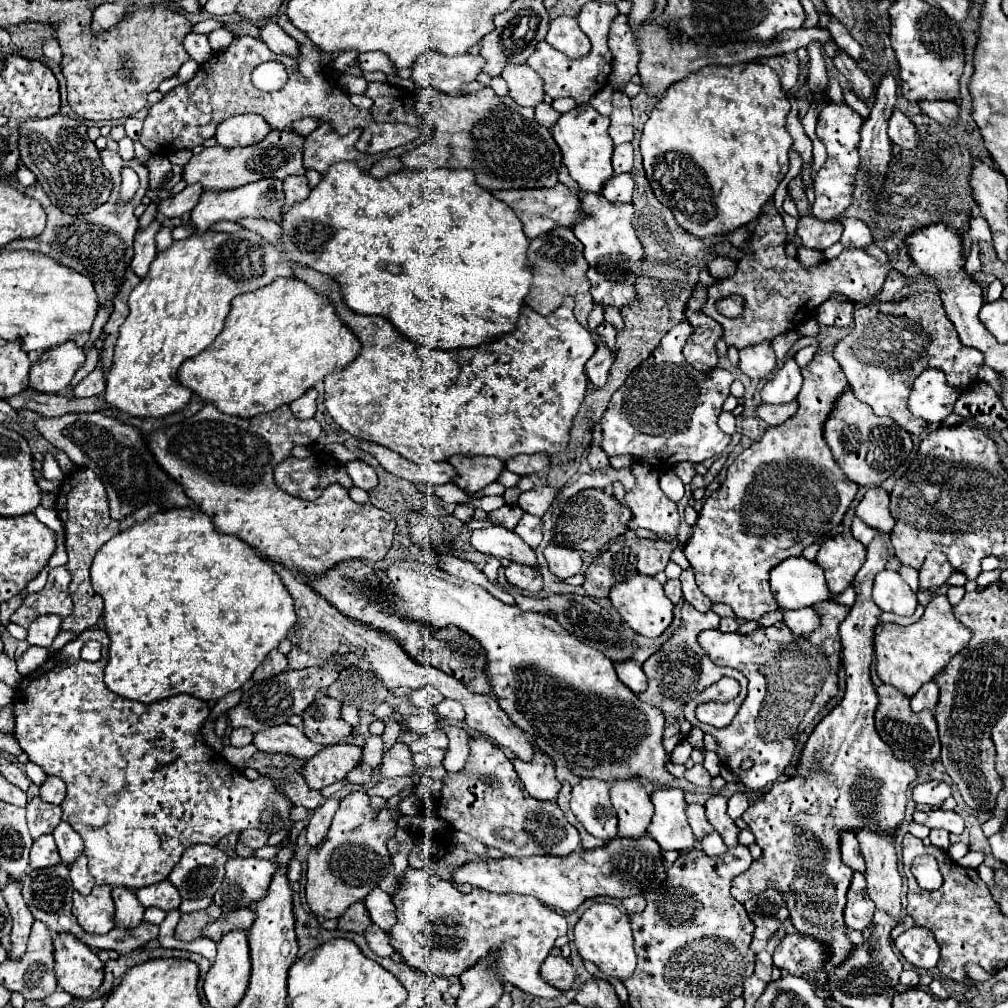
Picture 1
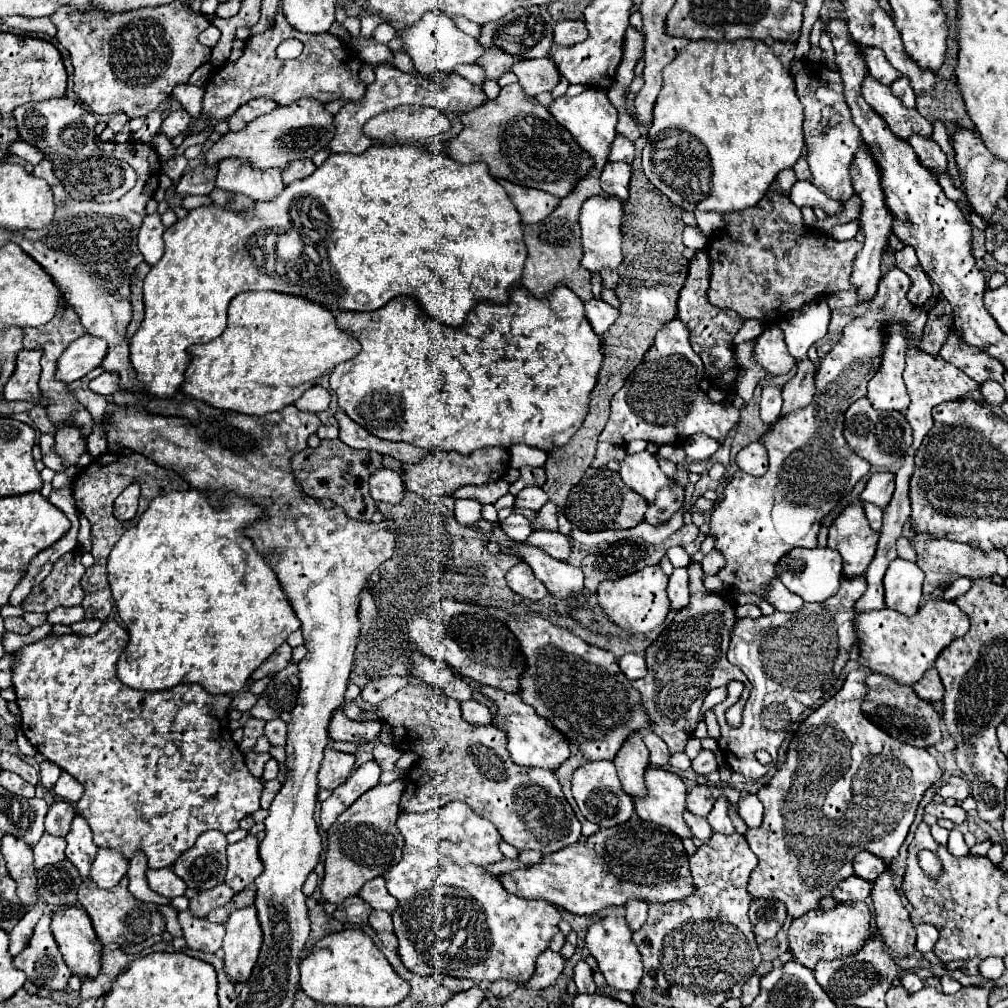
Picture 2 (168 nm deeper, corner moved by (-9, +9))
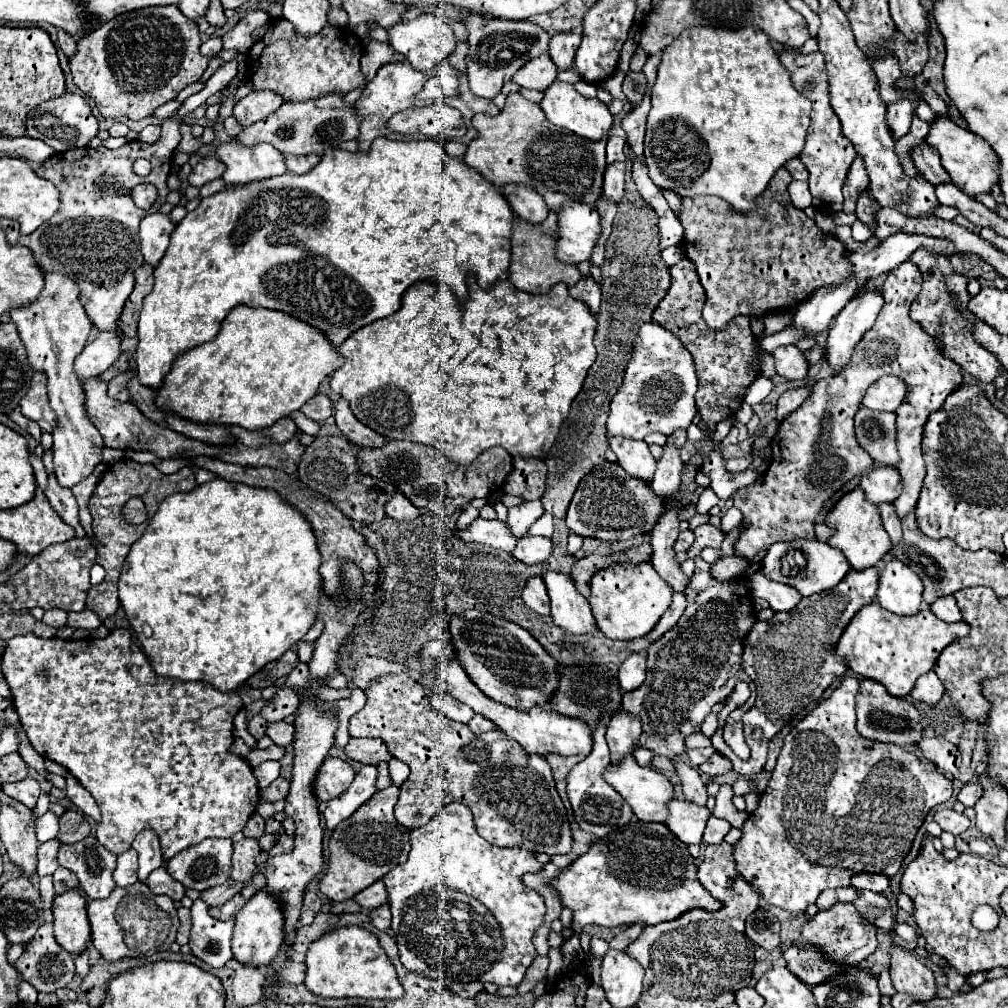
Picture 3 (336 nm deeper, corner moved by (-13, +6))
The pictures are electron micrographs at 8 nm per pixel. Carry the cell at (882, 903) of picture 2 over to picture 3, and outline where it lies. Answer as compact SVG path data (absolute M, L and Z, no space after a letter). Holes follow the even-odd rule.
M894 947L890 963L892 985L898 993L910 995L916 1003L926 1003L936 997L934 973L916 957L914 951Z

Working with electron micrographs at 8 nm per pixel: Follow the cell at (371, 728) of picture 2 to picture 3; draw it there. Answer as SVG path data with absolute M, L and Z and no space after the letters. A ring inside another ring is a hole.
M350 739L344 751L348 759L364 763L364 765L378 765L382 761L392 759L384 741L378 741L378 739Z

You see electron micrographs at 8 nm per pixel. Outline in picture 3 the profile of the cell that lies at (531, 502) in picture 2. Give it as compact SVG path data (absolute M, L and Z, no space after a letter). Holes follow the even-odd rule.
M528 501L520 507L510 507L508 509L508 517L506 517L506 525L510 529L510 533L514 537L524 537L530 529L530 525L544 513L540 501Z

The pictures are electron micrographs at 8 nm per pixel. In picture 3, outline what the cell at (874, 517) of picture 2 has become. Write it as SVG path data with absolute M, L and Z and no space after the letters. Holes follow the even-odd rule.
M882 503L882 505L878 505L878 509L880 509L880 515L882 515L882 523L884 523L886 533L890 535L892 543L898 545L902 541L902 527L900 527L900 519L896 515L894 505L892 503Z

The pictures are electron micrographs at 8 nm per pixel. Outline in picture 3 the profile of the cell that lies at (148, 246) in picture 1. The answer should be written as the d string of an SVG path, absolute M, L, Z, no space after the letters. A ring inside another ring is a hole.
M162 213L146 215L146 219L140 223L140 247L148 265L156 267L160 263L170 245L170 235L174 229L176 223L170 219L170 215Z

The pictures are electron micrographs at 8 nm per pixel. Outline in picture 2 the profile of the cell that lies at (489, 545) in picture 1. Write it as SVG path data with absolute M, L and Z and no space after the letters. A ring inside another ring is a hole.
M504 536L504 538L510 542L510 548L514 550L514 554L520 560L530 564L536 578L542 580L546 584L548 592L552 592L556 598L576 596L584 588L584 574L580 568L576 568L568 562L562 562L562 560L556 560L536 546L516 542L508 536Z

